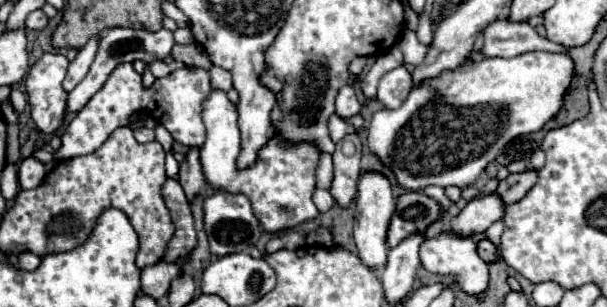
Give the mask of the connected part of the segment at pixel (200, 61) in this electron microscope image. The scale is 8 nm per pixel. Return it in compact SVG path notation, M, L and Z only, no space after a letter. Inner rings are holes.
M175 43L171 56L174 60L184 62L189 67L201 67L205 70L209 70L212 67L207 54L195 43L188 45Z

